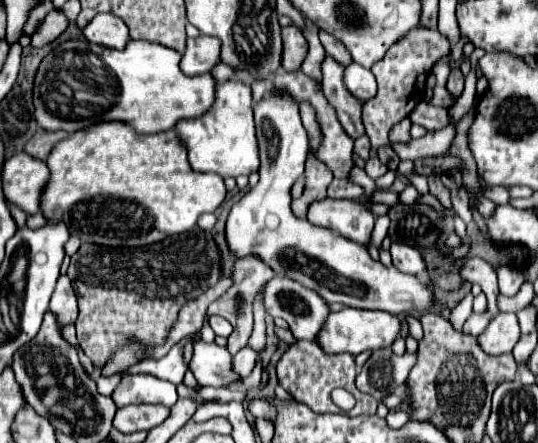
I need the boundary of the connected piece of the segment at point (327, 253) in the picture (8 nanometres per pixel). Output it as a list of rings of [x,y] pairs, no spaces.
[[[270,92],[254,106],[254,122],[262,160],[260,182],[232,206],[226,222],[230,250],[238,258],[248,254],[262,256],[276,274],[314,288],[330,304],[340,302],[352,308],[386,310],[392,314],[424,314],[438,306],[432,288],[418,276],[404,274],[394,266],[384,266],[370,256],[366,246],[292,214],[290,188],[298,176],[302,176],[308,154],[308,134],[300,120],[298,102],[286,92]]]

